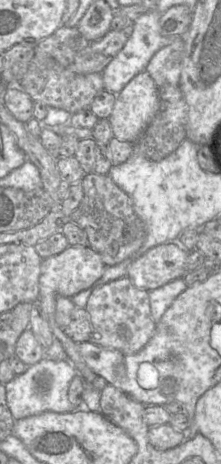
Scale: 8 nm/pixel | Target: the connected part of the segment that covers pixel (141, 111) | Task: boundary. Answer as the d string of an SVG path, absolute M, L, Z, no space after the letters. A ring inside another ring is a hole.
M144 70L116 94L108 118L115 138L134 144L147 129L160 109L156 83Z

